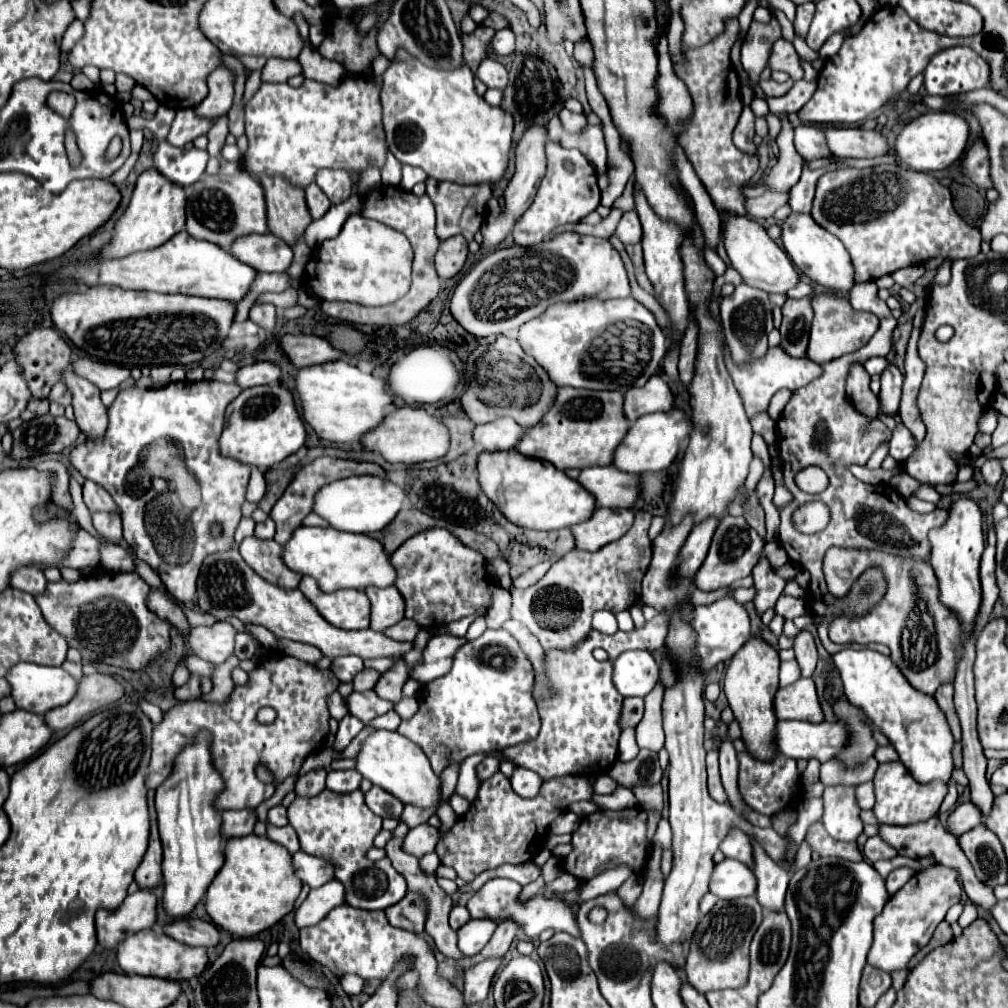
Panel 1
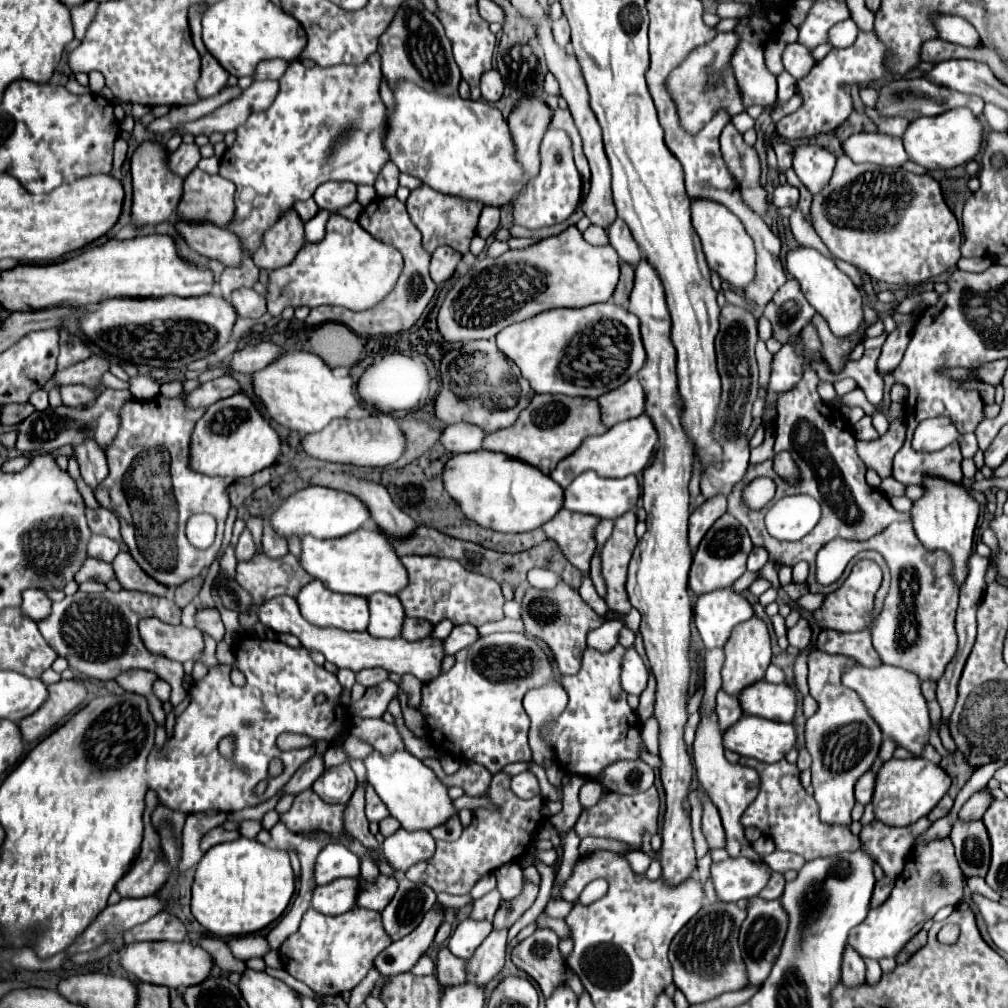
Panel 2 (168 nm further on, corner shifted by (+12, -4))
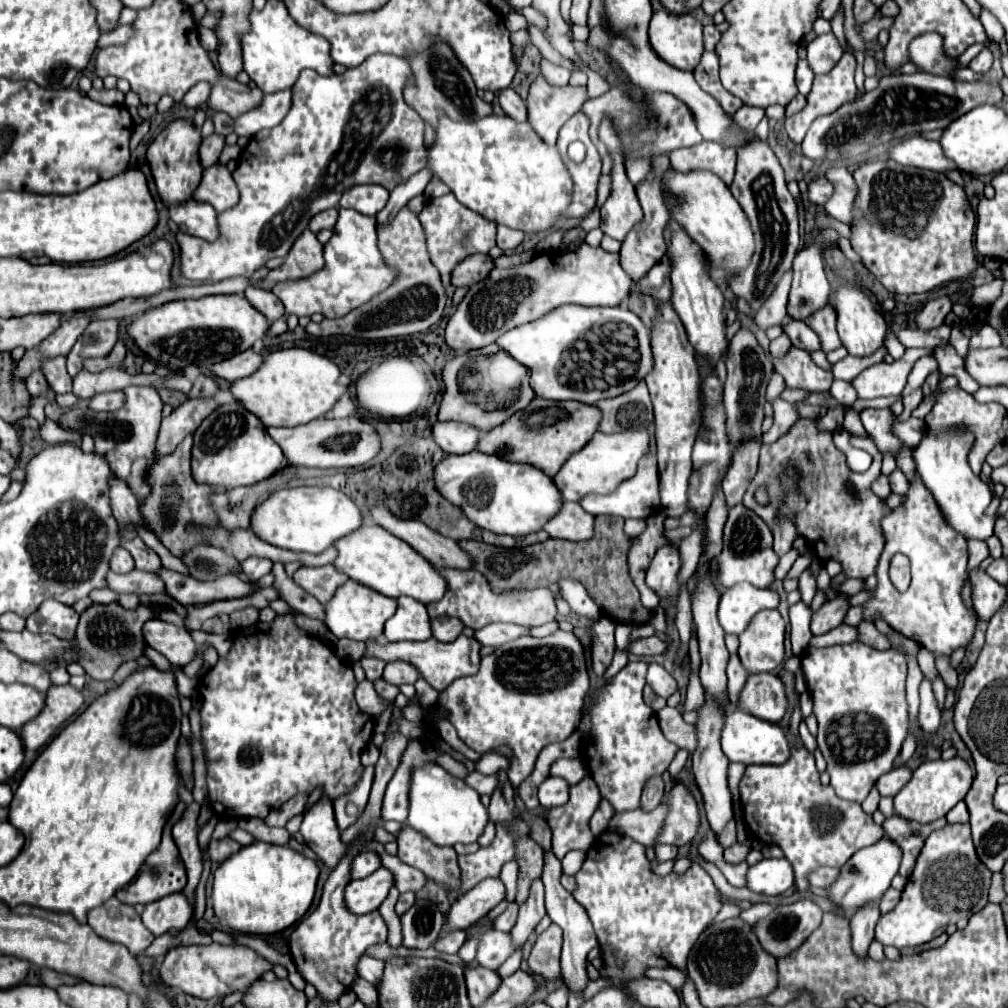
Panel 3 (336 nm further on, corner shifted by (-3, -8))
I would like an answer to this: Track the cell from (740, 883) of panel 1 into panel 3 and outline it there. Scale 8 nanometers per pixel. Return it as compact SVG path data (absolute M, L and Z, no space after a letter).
M762 860L748 870L748 888L756 894L778 896L794 886L794 870L788 860Z

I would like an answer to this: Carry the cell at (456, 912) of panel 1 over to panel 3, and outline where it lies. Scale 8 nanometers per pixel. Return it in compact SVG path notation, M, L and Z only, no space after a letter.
M454 930L454 932L442 934L442 936L436 940L434 948L436 948L438 952L444 952L444 954L456 954L456 952L460 950L460 946L464 944L464 940L466 940L466 932L464 932L464 930Z

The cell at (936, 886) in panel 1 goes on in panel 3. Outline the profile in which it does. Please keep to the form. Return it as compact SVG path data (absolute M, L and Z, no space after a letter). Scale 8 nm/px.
M946 824L942 830L934 830L916 860L900 902L878 920L876 940L896 948L920 946L934 940L950 924L952 914L946 910L954 910L954 914L962 912L962 918L970 918L988 904L990 880L992 872L978 860L974 850L970 824Z

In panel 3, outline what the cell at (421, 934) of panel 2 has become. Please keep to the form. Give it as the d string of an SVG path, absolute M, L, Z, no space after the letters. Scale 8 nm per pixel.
M500 878L484 880L484 884L478 884L452 904L448 912L448 926L444 932L466 930L470 924L484 918L496 904L500 904L504 896L506 888Z

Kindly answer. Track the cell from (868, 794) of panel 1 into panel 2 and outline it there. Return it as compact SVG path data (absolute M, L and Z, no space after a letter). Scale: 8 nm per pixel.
M865 772L857 784L855 784L855 800L863 806L867 806L871 802L873 796L873 784L875 784L875 774L873 772Z

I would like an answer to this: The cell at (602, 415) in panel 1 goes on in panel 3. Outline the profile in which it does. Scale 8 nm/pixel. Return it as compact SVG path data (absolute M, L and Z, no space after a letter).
M532 398L530 404L514 412L506 422L482 434L478 440L478 450L514 464L530 464L540 468L546 476L554 478L556 472L566 462L568 454L586 446L594 436L596 424L600 422L600 410L590 404L580 402L554 402L544 398Z

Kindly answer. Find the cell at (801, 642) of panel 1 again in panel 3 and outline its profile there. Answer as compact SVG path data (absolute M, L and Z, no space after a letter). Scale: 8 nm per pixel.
M838 594L834 600L826 600L822 604L822 608L816 610L814 616L812 616L812 624L810 624L812 634L820 636L820 634L826 634L832 628L840 626L846 612L848 612L848 608L850 608L850 604L848 604L846 594Z

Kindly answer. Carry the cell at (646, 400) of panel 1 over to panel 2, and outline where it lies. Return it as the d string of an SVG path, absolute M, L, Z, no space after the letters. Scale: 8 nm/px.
M635 376L597 400L601 404L601 420L607 428L623 420L637 418L645 412L645 390Z

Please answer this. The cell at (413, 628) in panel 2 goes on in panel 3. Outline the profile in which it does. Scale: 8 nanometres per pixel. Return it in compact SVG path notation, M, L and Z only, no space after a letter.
M438 616L432 620L432 636L440 642L454 642L462 634L464 624L458 618Z

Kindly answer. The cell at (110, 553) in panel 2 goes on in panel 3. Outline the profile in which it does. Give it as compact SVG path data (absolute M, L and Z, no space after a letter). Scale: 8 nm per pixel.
M118 548L110 560L110 570L116 572L116 574L128 574L134 570L134 560L130 556L128 550L124 548Z

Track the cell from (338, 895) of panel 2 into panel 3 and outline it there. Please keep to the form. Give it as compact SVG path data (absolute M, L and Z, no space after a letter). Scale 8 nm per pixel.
M378 868L368 878L352 880L346 888L346 904L356 914L368 914L378 910L386 900L390 888L394 886L394 876L388 868Z

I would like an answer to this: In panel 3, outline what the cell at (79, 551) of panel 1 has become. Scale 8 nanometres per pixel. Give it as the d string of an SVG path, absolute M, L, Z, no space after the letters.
M140 570L128 572L128 574L108 574L108 584L116 592L132 592L136 596L140 594L166 594L166 586L156 574L146 574Z

